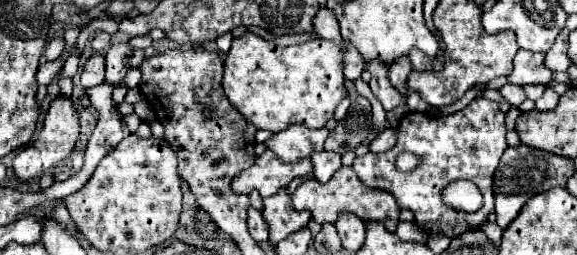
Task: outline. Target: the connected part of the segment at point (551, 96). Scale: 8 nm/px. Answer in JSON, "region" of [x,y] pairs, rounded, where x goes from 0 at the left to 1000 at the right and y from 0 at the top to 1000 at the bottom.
{"region":[[[945,349],[941,380],[931,388],[927,412],[931,412],[938,435],[951,435],[958,412],[965,412],[965,388],[969,388],[969,373],[965,373],[958,349]]]}

